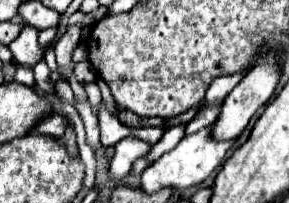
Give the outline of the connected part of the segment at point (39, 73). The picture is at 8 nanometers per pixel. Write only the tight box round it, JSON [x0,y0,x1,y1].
[34,60,54,90]

